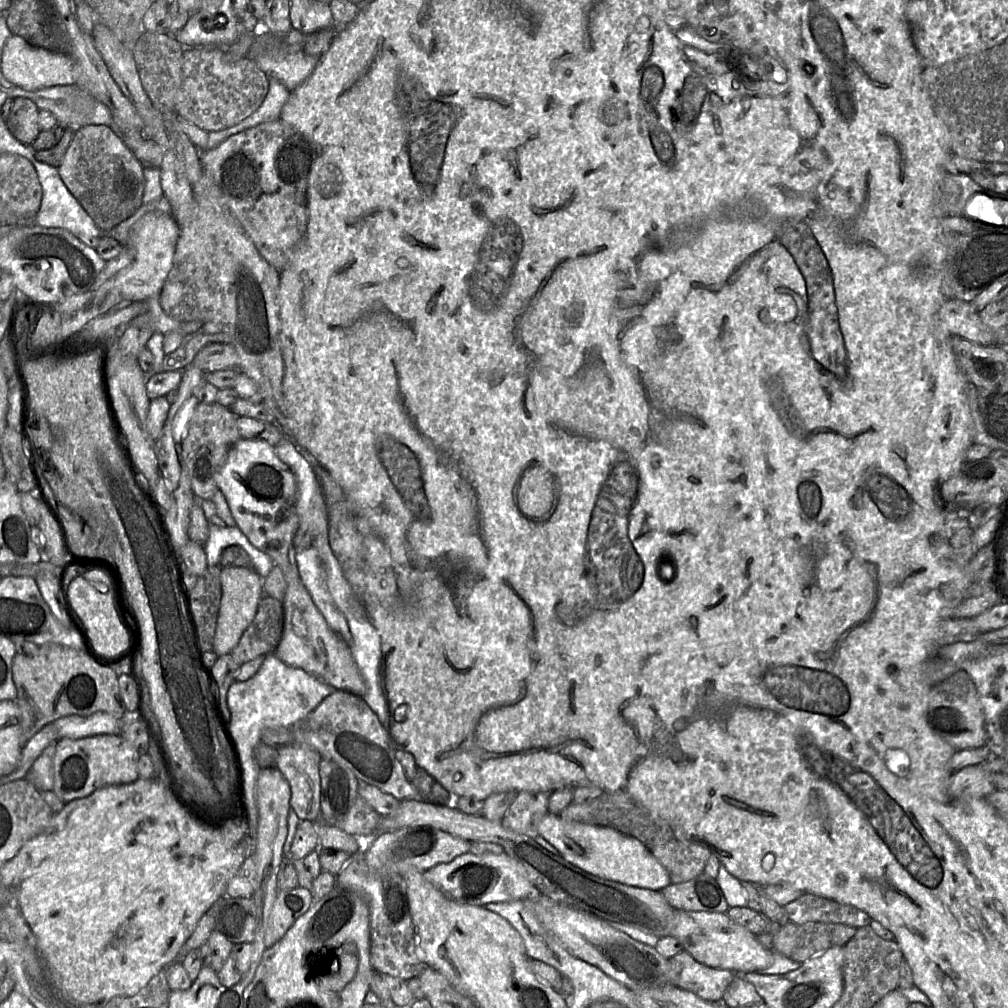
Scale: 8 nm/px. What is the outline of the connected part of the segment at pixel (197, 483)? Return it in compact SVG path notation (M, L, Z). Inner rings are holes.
M199 403L189 422L186 437L180 444L181 461L188 473L192 490L198 499L212 500L219 491L216 484L216 475L227 459L231 447L241 438L237 420L239 416L228 407L214 403L206 405Z

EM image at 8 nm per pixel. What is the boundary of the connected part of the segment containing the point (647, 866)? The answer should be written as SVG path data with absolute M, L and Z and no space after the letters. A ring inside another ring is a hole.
M547 813L538 825L538 834L555 846L566 861L595 876L656 891L672 884L667 870L641 841L614 828L565 821Z

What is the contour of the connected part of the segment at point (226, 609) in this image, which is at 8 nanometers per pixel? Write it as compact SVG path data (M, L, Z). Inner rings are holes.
M222 567L220 573L222 597L212 650L218 657L232 652L243 632L253 621L258 603L263 596L263 579L254 569Z

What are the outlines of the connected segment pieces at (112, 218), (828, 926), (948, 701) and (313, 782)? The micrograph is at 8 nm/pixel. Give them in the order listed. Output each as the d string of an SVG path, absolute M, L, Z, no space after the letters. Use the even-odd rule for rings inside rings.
M89 124L72 130L73 139L57 168L58 173L95 225L109 231L133 216L142 205L144 167L109 126Z
M789 921L774 933L772 950L802 964L830 947L844 946L856 929L841 923L796 924Z
M964 669L933 686L928 698L927 719L931 729L955 751L986 744L983 707L973 680Z
M290 744L278 750L275 763L291 789L290 809L298 818L320 822L320 754L307 745Z

